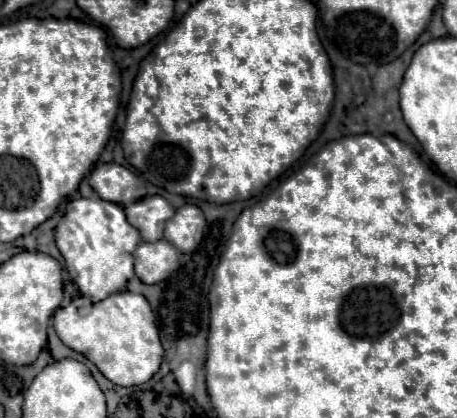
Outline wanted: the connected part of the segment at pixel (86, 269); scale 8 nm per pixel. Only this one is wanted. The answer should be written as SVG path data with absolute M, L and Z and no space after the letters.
M79 197L67 203L61 221L55 227L55 241L65 259L65 269L77 283L79 291L91 301L103 301L107 295L121 291L133 277L133 253L141 243L139 231L127 223L123 205L99 197Z

